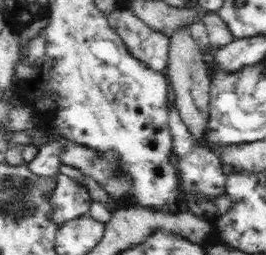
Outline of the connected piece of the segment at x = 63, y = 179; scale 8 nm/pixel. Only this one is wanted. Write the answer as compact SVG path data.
M60 172L57 175L56 188L52 193L52 202L54 202L52 218L58 222L58 225L62 225L66 220L88 214L93 199L86 184L82 184L76 176Z

